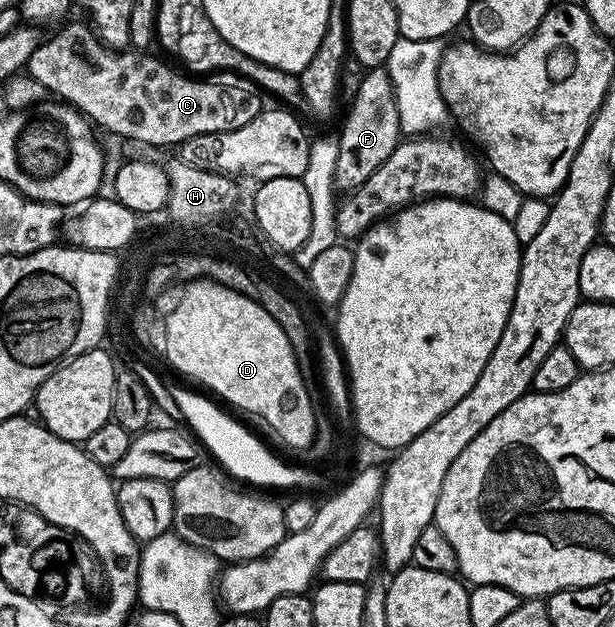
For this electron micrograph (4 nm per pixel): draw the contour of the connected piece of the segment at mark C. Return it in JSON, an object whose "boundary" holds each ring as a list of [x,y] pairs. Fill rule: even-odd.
{"boundary":[[[86,22],[71,23],[68,27],[60,26],[52,39],[44,38],[40,42],[39,47],[29,57],[25,71],[26,74],[32,75],[37,81],[41,81],[41,85],[46,87],[52,96],[58,97],[62,102],[71,104],[80,115],[86,115],[88,120],[96,128],[104,127],[111,135],[120,135],[121,138],[127,139],[131,143],[144,143],[156,149],[164,149],[163,147],[171,147],[171,149],[178,148],[180,143],[189,141],[193,137],[201,137],[209,133],[225,133],[233,129],[241,129],[241,125],[249,125],[249,121],[253,121],[253,117],[257,117],[259,112],[264,110],[265,103],[262,103],[260,92],[252,89],[247,85],[239,85],[243,87],[222,87],[219,83],[202,83],[202,78],[192,77],[190,74],[184,73],[182,70],[174,71],[167,63],[162,63],[159,59],[154,59],[153,56],[147,55],[151,53],[136,53],[131,49],[123,49],[116,53],[114,50],[108,49],[102,41],[99,40],[98,35]]]}

